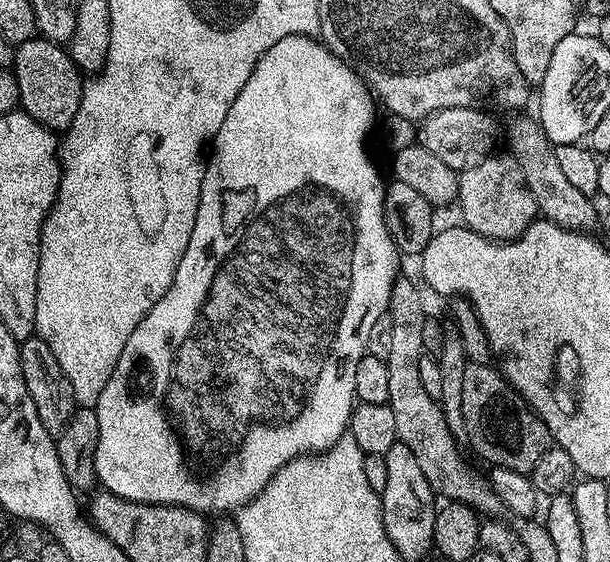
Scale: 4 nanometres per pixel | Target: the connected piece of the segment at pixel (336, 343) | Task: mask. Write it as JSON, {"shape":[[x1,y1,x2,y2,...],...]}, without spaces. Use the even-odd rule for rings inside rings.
{"shape":[[284,36,284,37,283,37,283,38,282,38,282,40,280,40,280,41,279,41,279,42,275,42,275,46,271,46,271,50,267,50,267,51,266,51,266,52,264,52,264,53,263,53,263,54,262,54,262,56,261,56,261,57,260,57,260,58,259,58,259,62,258,62,258,63,257,63,257,65,256,65,256,66,255,66,255,70,251,70,251,78,247,78,247,86,243,86,243,90,239,90,239,98,235,98,235,102,231,102,231,110,227,110,227,116,226,116,226,117,224,117,224,118,223,118,223,126,219,126,219,130,218,130,218,131,217,131,217,134,216,134,216,135,214,135,214,136,213,136,213,139,212,139,212,141,211,141,211,151,210,151,210,152,209,152,209,153,208,153,208,156,207,156,207,163,206,163,206,165,205,165,205,177,204,177,204,178,203,178,203,182,202,182,202,183,201,183,201,197,200,197,200,198,199,198,199,214,195,214,195,230,191,230,191,238,190,238,190,239,189,239,189,241,188,241,188,242,187,242,187,250,183,250,183,258,179,258,179,270,175,270,175,278,174,278,174,279,173,279,173,281,172,281,172,282,171,282,171,286,170,286,170,287,169,287,169,289,168,289,168,290,167,290,167,294,163,294,163,298,159,298,159,302,155,302,155,306,151,306,151,310,150,310,150,311,149,311,149,313,148,313,148,314,146,314,146,316,145,316,145,317,144,317,144,318,143,318,143,322,139,322,139,326,135,326,135,330,134,330,134,331,133,331,133,333,132,333,132,334,131,334,131,338,127,338,127,346,123,346,123,354,119,354,119,362,118,362,118,363,117,363,117,365,116,365,116,366,115,366,115,370,114,370,114,371,113,371,113,373,112,373,112,374,111,374,111,378,107,378,107,386,103,386,103,394,99,394,99,402,98,402,98,403,97,403,97,407,96,407,96,409,95,409,95,411,96,411,96,414,97,414,97,417,98,417,98,418,99,418,99,438,98,438,98,439,97,439,97,449,96,449,96,450,95,450,95,454,94,454,94,455,93,455,93,471,94,471,94,473,95,473,95,476,96,476,96,479,98,479,98,478,99,478,99,479,101,479,101,485,100,485,100,487,101,487,101,488,102,488,102,489,104,489,104,491,106,491,106,492,114,492,114,494,116,494,116,495,117,495,117,496,122,496,122,497,123,497,123,498,127,498,127,499,128,499,128,500,135,500,135,501,141,501,141,502,143,502,143,503,144,503,144,504,178,504,178,505,180,505,180,507,181,507,181,508,190,508,190,509,191,509,191,510,192,510,192,512,200,512,200,513,202,513,202,514,210,514,210,513,209,513,209,512,217,512,217,513,213,513,213,514,233,514,233,513,236,513,236,512,237,512,237,511,238,511,238,510,240,510,240,509,241,509,241,508,242,508,242,507,243,507,243,505,244,505,244,504,247,504,247,503,249,503,249,501,250,501,250,500,252,500,252,499,253,499,253,497,254,497,254,496,257,496,257,495,258,495,258,493,260,493,260,492,261,492,261,491,262,491,262,489,264,489,264,488,265,488,265,486,266,486,266,484,267,484,267,482,268,482,268,481,269,481,269,479,270,479,270,477,272,477,272,476,273,476,273,475,274,475,274,473,276,473,276,472,277,472,277,471,278,471,278,469,280,469,280,468,281,468,281,467,282,467,282,465,284,465,284,464,285,464,285,463,286,463,286,461,288,461,288,460,289,460,289,459,293,459,293,458,294,458,294,457,296,457,296,456,297,456,297,455,304,455,304,454,307,454,307,453,310,453,310,452,318,452,318,451,322,451,322,450,323,450,323,449,325,449,325,448,327,448,327,447,329,447,329,446,330,446,330,445,332,445,332,444,333,444,333,443,334,443,334,441,336,441,336,440,337,440,337,439,338,439,338,437,340,437,340,436,342,436,342,435,344,435,344,434,345,434,345,433,346,433,346,430,347,430,347,429,348,429,348,426,349,426,349,418,350,418,350,416,352,416,352,414,353,414,353,410,354,410,354,407,355,407,355,366,359,366,359,362,360,362,360,361,361,361,361,359,362,359,362,358,364,358,364,356,366,356,366,355,367,355,367,349,368,349,368,346,369,346,369,335,370,335,370,334,371,334,371,326,375,326,375,321,376,321,376,320,378,320,378,318,379,318,379,317,380,317,380,316,383,316,383,315,386,315,386,313,388,313,388,311,389,311,389,299,390,299,390,298,391,298,391,294,392,294,392,293,393,293,393,283,394,283,394,282,396,282,396,280,397,280,397,279,398,279,398,278,399,278,399,272,397,272,397,259,399,259,399,253,398,253,398,251,397,251,397,243,396,243,396,242,394,242,394,241,393,241,393,239,392,239,392,238,391,238,391,234,390,234,390,233,389,233,389,227,388,227,388,226,387,226,387,222,386,222,386,221,385,221,385,190,386,190,386,187,387,187,387,184,386,184,386,181,384,181,384,182,383,182,383,181,381,181,381,172,380,172,380,170,379,170,379,169,377,169,377,168,376,168,376,166,375,166,375,165,373,165,373,160,372,160,372,158,371,158,371,157,369,157,369,152,368,152,368,150,367,150,367,149,365,149,365,135,367,135,367,134,368,134,368,132,369,132,369,131,371,131,371,130,372,130,372,128,373,128,373,102,374,102,374,103,375,103,375,96,374,96,374,93,373,93,373,92,372,92,372,91,371,91,371,89,370,89,370,85,369,85,369,84,368,84,368,83,366,83,366,81,365,81,365,80,364,80,364,79,363,79,363,76,362,76,362,73,361,73,361,72,360,72,360,71,358,71,358,69,357,69,357,72,356,72,356,70,355,70,355,69,353,69,353,68,352,68,352,66,353,66,353,67,354,67,354,65,353,65,353,64,352,64,352,63,349,63,349,64,350,64,350,65,349,65,349,64,345,64,345,63,349,63,349,62,346,62,346,61,345,61,345,60,344,60,344,59,342,59,342,57,339,57,339,56,336,56,336,55,335,55,335,53,334,53,334,52,332,52,332,51,331,51,331,49,330,49,330,48,327,48,327,47,325,47,325,45,324,45,324,43,322,43,322,41,321,41,321,40,320,40,320,39,317,39,317,38,314,38,314,37,312,37,312,36]]}

